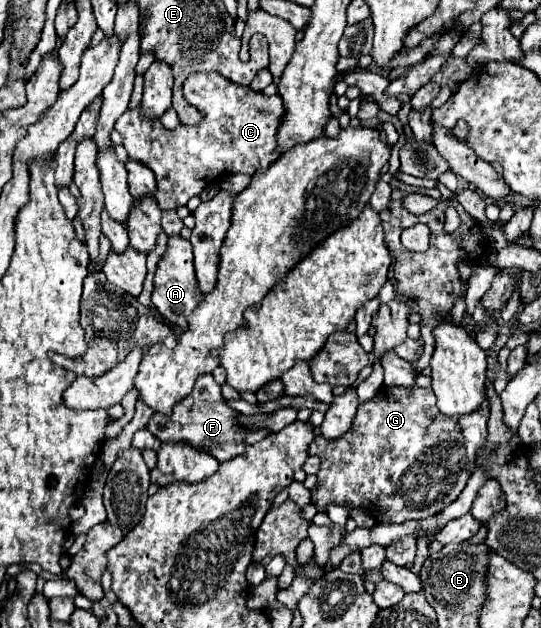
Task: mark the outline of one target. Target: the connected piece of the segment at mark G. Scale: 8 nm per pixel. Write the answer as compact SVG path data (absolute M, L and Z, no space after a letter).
M383 388L375 398L359 406L355 422L347 434L335 442L317 434L311 442L309 448L321 458L317 486L311 490L311 504L317 506L319 512L327 512L329 504L345 506L349 512L361 508L367 510L379 524L429 518L451 504L467 484L475 468L475 454L479 446L483 446L483 438L487 438L487 420L487 402L483 402L479 412L457 418L439 412L431 388Z

